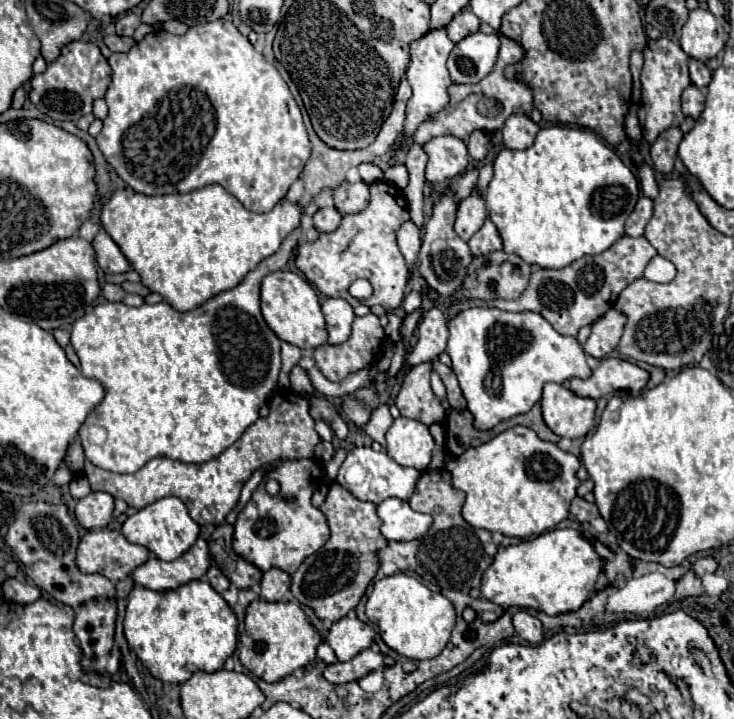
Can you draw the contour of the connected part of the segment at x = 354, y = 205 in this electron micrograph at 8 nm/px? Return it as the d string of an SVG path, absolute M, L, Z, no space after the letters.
M358 181L354 185L344 183L334 193L334 207L342 215L360 213L362 209L366 209L368 201L370 201L370 193L368 193L368 185L364 181Z

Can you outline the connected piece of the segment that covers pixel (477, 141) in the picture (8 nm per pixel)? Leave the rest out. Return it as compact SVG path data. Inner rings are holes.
M474 131L470 135L470 141L468 141L468 153L472 159L480 161L486 157L488 153L488 143L490 143L490 137L484 133L484 131Z

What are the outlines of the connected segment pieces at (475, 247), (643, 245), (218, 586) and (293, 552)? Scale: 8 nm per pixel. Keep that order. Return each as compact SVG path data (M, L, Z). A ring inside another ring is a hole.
M486 217L482 229L468 241L468 247L470 247L470 251L472 251L474 257L502 249L500 233L498 233L498 229L494 227L494 223L490 221L490 217Z
M624 235L608 251L600 255L586 255L564 269L536 269L532 273L532 283L528 283L526 291L518 299L514 301L498 299L486 305L512 313L522 311L540 313L560 335L576 337L582 325L592 325L614 305L622 289L626 289L632 281L642 277L648 261L656 255L658 251L648 243L646 237L634 239Z
M212 563L210 565L210 569L208 569L208 573L206 573L206 579L208 579L208 583L218 591L218 593L222 593L222 591L226 591L228 587L230 587L230 581L220 573L220 569Z
M318 459L286 461L280 467L268 471L236 519L232 549L240 557L256 565L260 571L278 567L288 575L292 575L298 569L298 565L310 553L316 553L330 537L324 513L310 503L310 497L320 483L322 483L322 463ZM268 479L276 479L280 483L278 495L268 495L264 487Z

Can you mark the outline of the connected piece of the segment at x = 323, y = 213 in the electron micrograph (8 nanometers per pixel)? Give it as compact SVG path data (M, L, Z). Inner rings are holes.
M326 207L326 209L320 209L316 215L314 215L314 227L320 231L320 233L332 233L338 229L342 221L342 215L334 209L334 207Z

